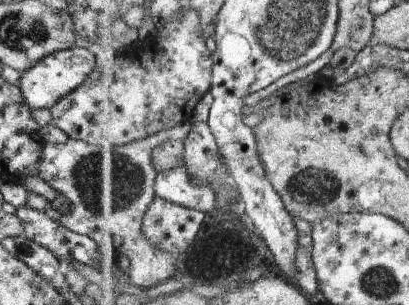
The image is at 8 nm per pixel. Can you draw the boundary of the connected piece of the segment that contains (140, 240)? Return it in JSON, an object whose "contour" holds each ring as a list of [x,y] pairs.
{"contour":[[[164,130],[154,135],[142,138],[131,144],[104,147],[89,144],[80,140],[68,138],[65,143],[43,143],[41,156],[36,173],[43,182],[46,182],[62,198],[72,203],[72,211],[66,212],[60,219],[66,219],[61,223],[67,230],[78,235],[88,236],[98,246],[99,250],[115,250],[117,257],[123,263],[121,277],[132,289],[146,288],[166,281],[176,273],[176,256],[170,252],[154,247],[143,235],[142,224],[146,212],[153,205],[158,196],[155,192],[155,183],[159,172],[154,169],[152,152],[157,145],[166,141]]]}

